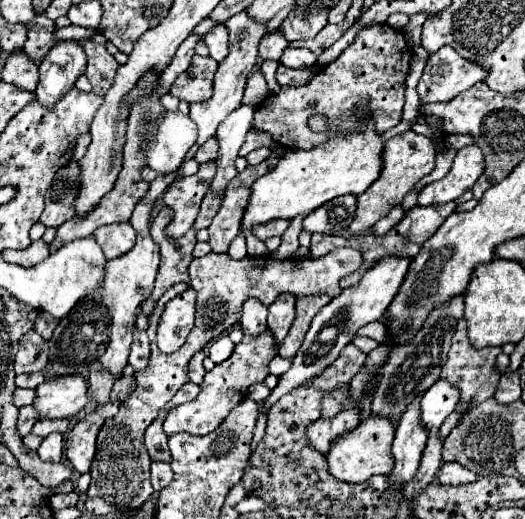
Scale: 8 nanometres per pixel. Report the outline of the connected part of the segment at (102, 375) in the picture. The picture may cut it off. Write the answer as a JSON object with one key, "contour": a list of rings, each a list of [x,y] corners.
{"contour":[[[100,369],[100,371],[92,371],[88,375],[88,395],[92,397],[94,403],[90,403],[92,407],[110,401],[110,391],[112,385],[116,383],[116,377],[108,371],[108,369]]]}

